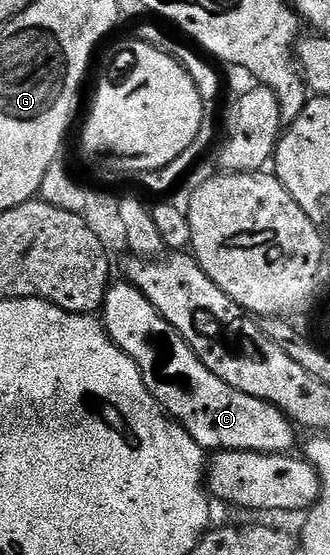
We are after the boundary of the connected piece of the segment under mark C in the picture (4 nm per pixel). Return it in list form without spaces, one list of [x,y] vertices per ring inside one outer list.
[[[126,282],[112,283],[103,300],[101,319],[113,343],[137,362],[141,378],[159,407],[182,424],[203,449],[269,454],[287,454],[294,449],[291,447],[295,444],[297,428],[281,409],[217,378],[183,341],[181,334],[157,314],[153,302],[141,290]]]

